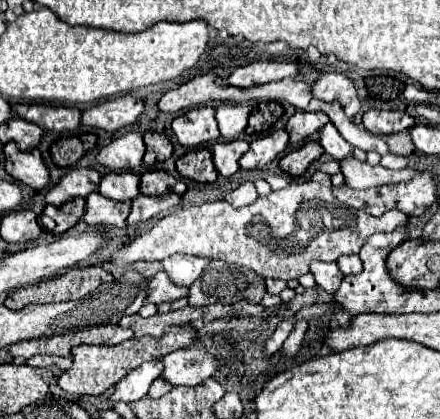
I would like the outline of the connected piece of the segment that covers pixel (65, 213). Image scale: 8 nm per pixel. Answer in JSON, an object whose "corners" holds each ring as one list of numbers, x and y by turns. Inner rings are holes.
{"corners":[[77,197,61,207,53,207,53,205,45,205,41,217,49,217,55,221,55,227,51,229,51,233,55,235,61,235,65,233,67,229,71,229,85,213,85,199,83,197]]}

